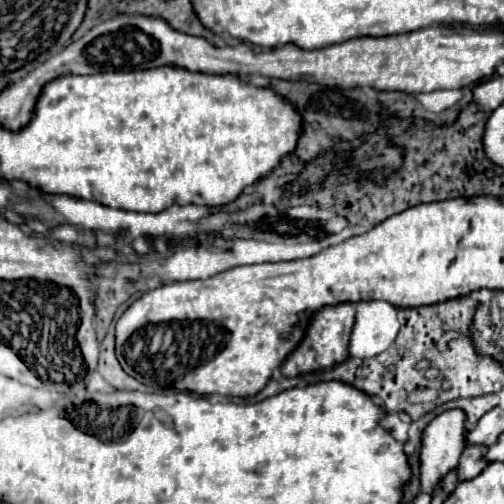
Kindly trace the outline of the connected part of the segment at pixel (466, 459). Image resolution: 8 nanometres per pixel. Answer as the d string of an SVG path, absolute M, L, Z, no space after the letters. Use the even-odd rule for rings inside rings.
M465 446L461 460L459 460L459 478L475 478L475 474L479 474L479 470L483 470L483 466L487 466L487 462L481 460L481 456L487 452L485 446Z

